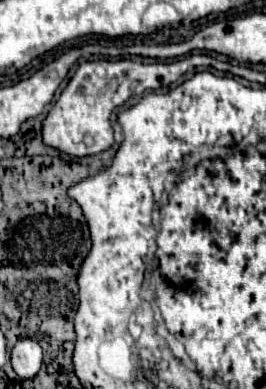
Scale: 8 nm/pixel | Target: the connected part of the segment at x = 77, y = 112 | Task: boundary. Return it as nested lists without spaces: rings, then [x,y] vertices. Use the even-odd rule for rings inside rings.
[[[206,54],[186,56],[174,62],[154,62],[154,64],[140,64],[134,60],[94,60],[80,64],[76,74],[70,78],[70,84],[62,90],[62,96],[58,98],[58,102],[52,106],[52,110],[44,120],[42,126],[44,144],[60,152],[66,152],[70,156],[90,156],[108,150],[114,144],[114,130],[110,126],[110,116],[118,106],[122,106],[130,96],[170,86],[190,68],[198,66],[224,70],[234,76],[238,74],[250,80],[250,68],[236,68],[236,64],[220,62]]]

